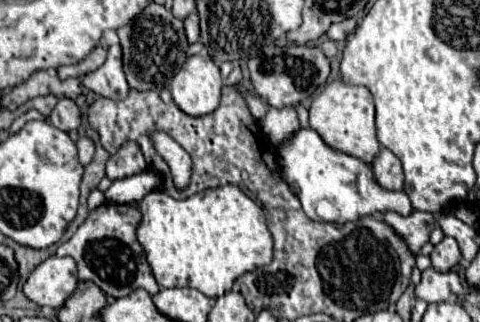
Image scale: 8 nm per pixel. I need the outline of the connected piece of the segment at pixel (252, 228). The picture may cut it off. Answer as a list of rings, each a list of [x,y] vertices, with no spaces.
[[[220,186],[218,190],[206,190],[184,200],[174,200],[166,192],[156,190],[144,196],[138,208],[142,212],[142,222],[136,232],[138,242],[146,250],[152,274],[162,288],[190,286],[200,290],[208,298],[218,298],[232,288],[238,276],[262,268],[272,260],[272,234],[266,226],[264,210],[238,186]]]

